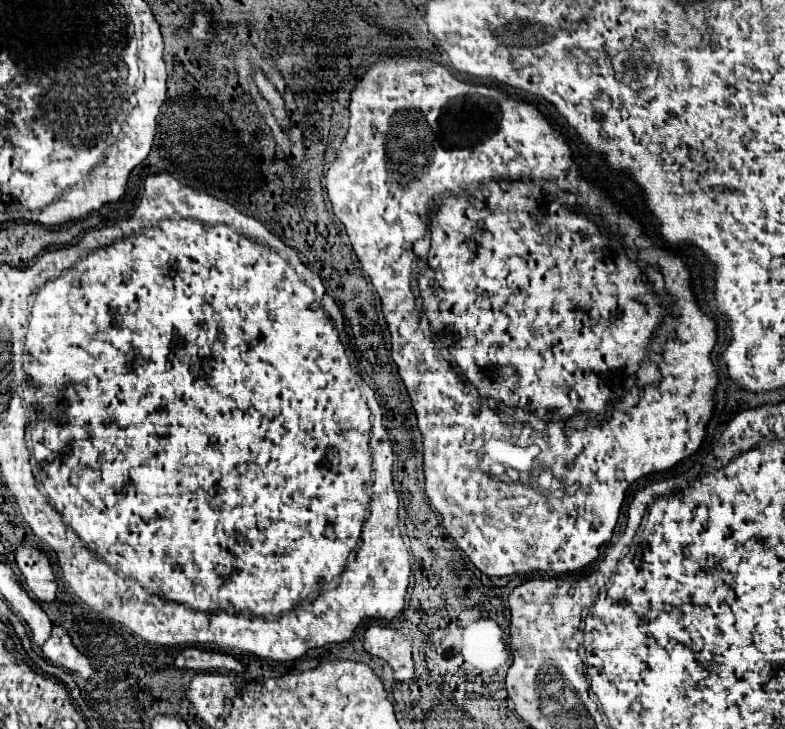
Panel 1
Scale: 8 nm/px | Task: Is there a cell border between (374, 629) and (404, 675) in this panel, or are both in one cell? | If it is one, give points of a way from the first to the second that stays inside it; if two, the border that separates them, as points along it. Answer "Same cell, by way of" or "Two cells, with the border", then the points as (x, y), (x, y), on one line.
Same cell, by way of (410, 668)

